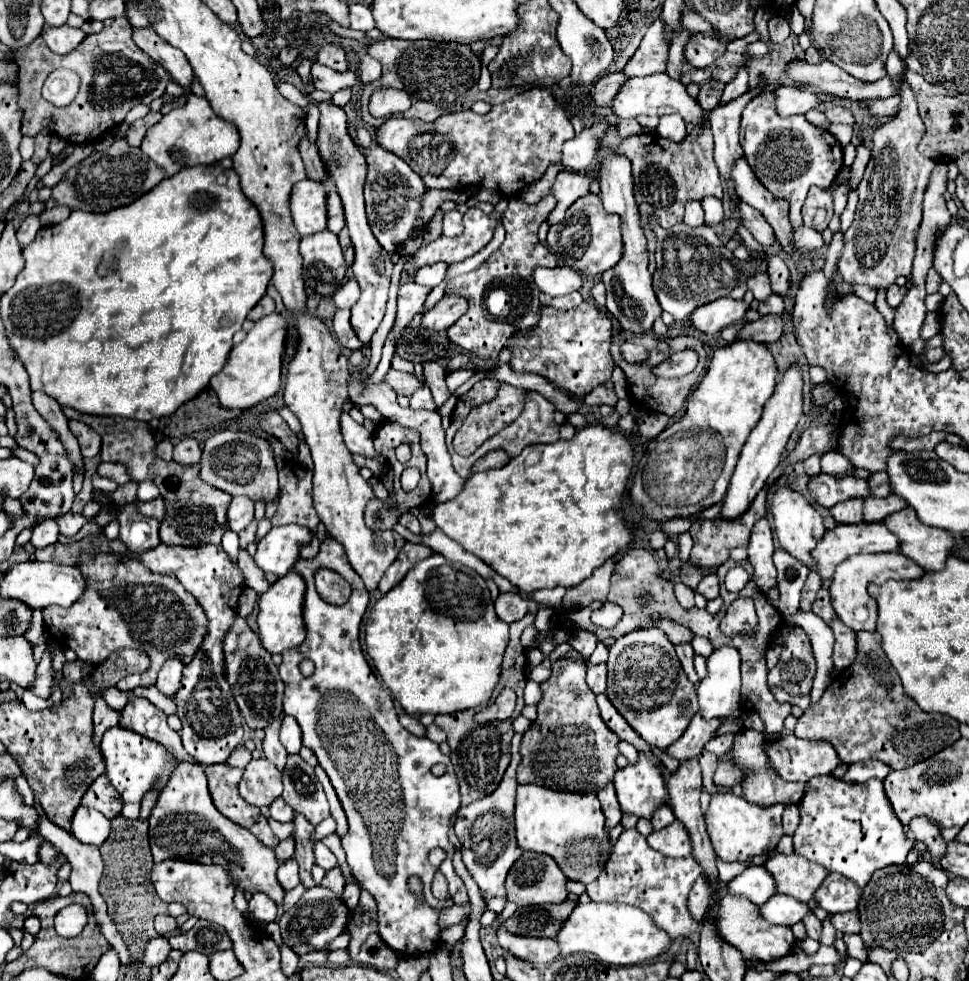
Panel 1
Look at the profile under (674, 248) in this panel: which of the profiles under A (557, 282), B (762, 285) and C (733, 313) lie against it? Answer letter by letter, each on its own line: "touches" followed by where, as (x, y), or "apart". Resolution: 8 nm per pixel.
A: apart
B: touches (756, 273)
C: touches (705, 304)

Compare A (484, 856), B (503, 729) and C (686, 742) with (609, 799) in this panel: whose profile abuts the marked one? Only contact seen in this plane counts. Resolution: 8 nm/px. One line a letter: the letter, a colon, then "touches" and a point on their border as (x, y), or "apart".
A: apart
B: apart
C: apart

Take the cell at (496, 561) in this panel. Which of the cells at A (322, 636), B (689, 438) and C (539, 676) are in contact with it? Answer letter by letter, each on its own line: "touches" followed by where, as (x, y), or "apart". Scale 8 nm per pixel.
A: apart
B: touches (629, 479)
C: apart

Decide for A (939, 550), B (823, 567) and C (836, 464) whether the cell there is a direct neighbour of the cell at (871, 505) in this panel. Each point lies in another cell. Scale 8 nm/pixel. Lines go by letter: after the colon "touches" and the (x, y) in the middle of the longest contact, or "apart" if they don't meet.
A: touches (893, 512)
B: touches (871, 522)
C: apart

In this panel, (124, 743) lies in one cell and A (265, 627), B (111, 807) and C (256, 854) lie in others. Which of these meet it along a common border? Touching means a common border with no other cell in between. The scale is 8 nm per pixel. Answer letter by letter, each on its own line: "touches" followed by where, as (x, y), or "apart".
A: apart
B: touches (115, 790)
C: touches (169, 778)

